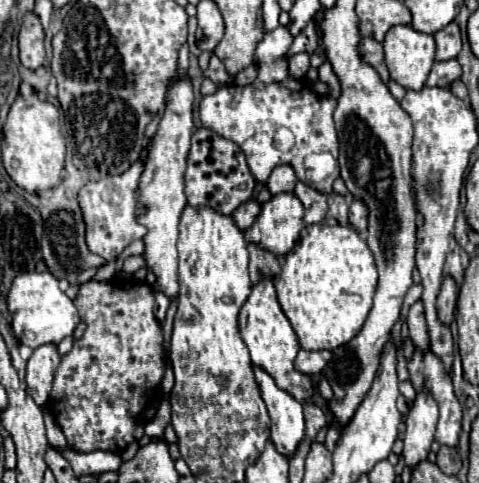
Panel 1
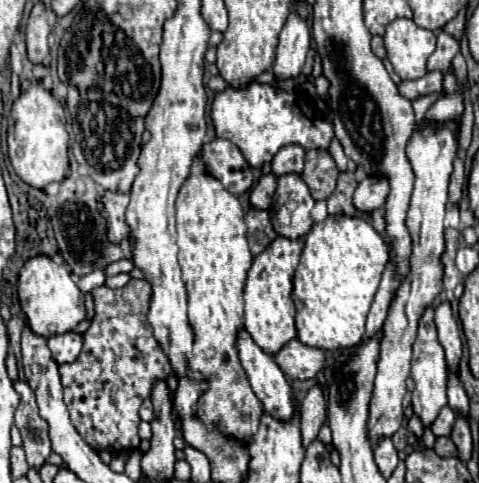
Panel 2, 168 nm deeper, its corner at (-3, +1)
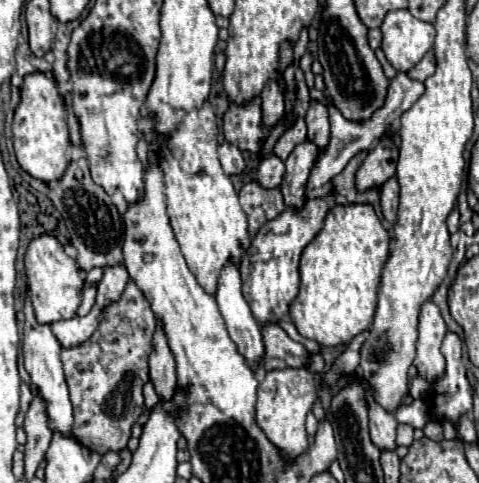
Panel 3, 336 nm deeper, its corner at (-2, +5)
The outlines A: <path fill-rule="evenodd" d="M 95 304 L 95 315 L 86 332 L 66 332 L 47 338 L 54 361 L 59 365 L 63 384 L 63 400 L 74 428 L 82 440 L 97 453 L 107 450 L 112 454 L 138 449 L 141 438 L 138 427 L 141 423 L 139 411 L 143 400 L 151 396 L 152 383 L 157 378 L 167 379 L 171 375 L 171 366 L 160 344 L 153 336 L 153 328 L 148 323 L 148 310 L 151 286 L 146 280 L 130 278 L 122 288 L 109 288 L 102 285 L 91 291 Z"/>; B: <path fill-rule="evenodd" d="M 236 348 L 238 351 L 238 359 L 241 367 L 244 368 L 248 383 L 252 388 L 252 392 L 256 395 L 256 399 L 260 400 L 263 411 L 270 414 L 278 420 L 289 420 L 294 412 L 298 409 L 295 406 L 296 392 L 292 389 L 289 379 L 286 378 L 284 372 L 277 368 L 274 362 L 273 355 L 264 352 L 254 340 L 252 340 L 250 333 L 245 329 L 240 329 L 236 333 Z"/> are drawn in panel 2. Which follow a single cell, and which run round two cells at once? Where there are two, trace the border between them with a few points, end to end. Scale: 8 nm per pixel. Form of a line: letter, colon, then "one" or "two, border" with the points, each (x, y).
A: two, border (83, 333), (83, 342), (78, 355), (72, 361), (59, 365)
B: one

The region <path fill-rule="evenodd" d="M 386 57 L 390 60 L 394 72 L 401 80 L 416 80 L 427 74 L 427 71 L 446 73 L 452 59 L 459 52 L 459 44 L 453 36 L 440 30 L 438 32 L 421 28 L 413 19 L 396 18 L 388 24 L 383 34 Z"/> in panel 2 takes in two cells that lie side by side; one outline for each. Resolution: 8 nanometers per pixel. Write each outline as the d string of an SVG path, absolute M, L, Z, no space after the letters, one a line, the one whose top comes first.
M396 18L383 34L386 57L401 80L427 74L426 63L437 44L437 32L421 28L413 19Z
M443 30L438 31L436 48L428 58L426 70L446 73L457 52L459 52L459 44L456 39Z

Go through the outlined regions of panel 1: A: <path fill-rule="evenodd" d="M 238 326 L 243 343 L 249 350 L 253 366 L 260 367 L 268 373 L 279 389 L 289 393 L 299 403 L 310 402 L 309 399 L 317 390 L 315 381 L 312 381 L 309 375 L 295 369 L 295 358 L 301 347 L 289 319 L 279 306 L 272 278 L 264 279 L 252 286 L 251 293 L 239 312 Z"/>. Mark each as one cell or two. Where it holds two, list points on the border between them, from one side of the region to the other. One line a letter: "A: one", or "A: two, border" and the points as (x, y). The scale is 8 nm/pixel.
A: one

